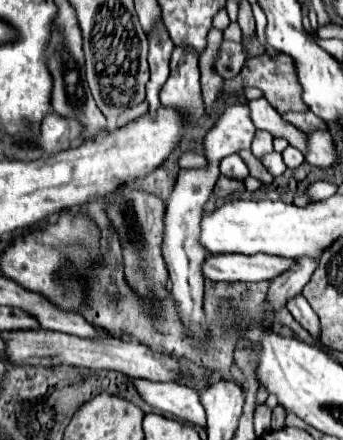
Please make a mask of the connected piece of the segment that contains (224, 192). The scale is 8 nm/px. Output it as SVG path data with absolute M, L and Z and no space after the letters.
M219 176L217 184L215 184L215 194L217 196L231 196L235 192L243 192L245 186L241 180L231 180L231 178L225 178L225 176Z

